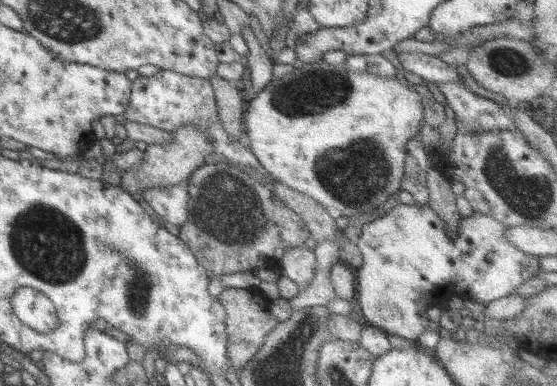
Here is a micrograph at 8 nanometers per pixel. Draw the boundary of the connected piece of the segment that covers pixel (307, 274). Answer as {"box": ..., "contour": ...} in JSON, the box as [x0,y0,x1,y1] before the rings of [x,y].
{"box":[275,247,315,289],"contour":[[[291,247],[275,263],[281,268],[281,275],[291,280],[299,289],[305,289],[315,272],[315,258],[305,247]]]}

